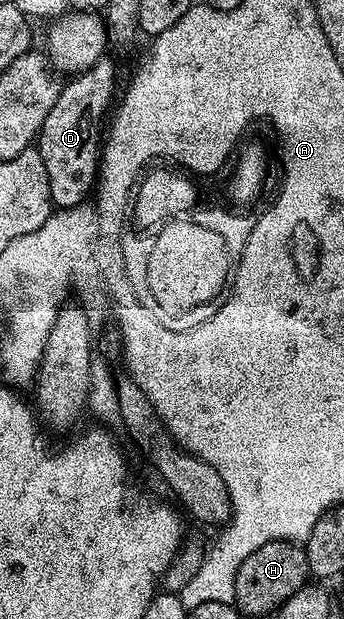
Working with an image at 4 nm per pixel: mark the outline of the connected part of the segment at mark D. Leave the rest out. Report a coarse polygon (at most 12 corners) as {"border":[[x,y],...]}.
{"border":[[115,62],[60,89],[37,139],[52,203],[84,205],[96,183]]}

